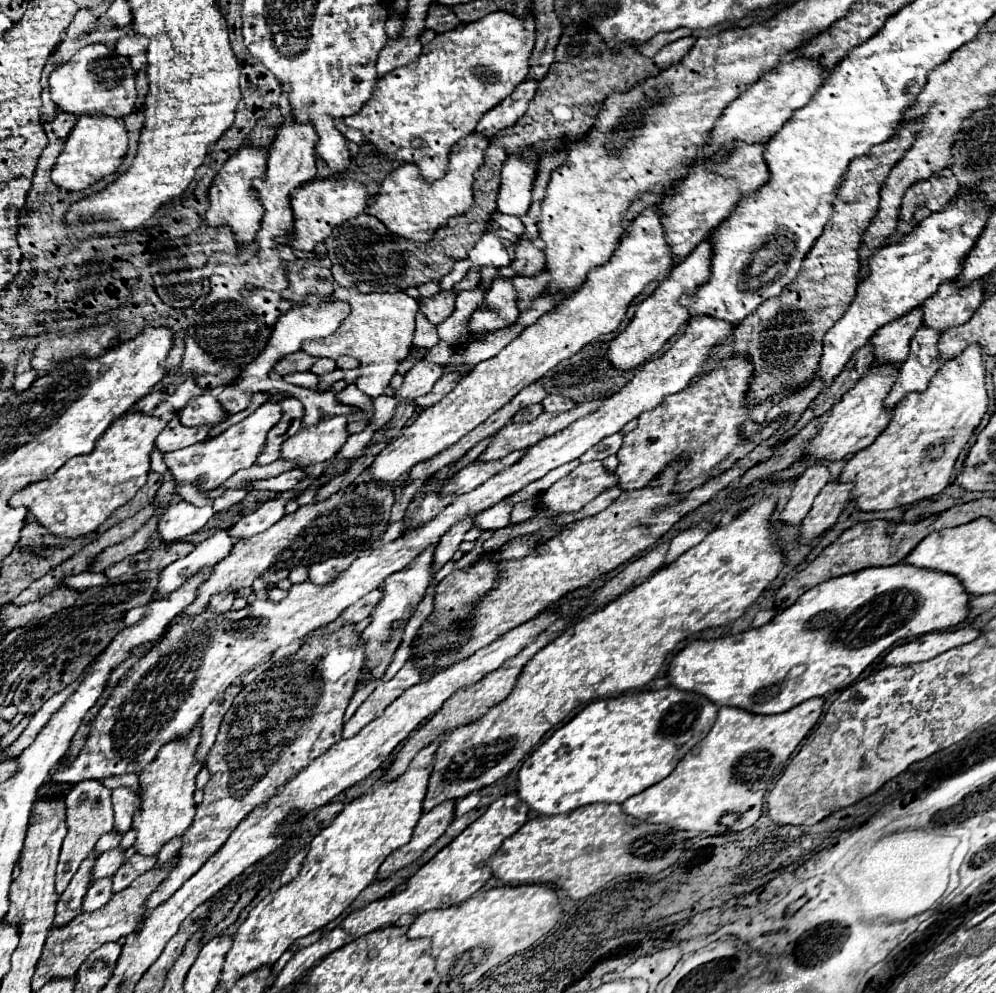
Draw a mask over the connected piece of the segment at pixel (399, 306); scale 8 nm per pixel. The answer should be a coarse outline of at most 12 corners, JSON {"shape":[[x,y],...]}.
{"shape":[[334,292],[350,316],[310,356],[352,356],[356,386],[384,394],[412,346],[418,302],[404,292]]}

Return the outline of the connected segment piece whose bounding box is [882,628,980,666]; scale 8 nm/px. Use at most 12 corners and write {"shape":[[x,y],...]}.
{"shape":[[974,628],[924,634],[894,646],[886,666],[932,660],[950,648],[972,642]]}

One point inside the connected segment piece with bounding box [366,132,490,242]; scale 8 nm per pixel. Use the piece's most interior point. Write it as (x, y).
(410, 206)

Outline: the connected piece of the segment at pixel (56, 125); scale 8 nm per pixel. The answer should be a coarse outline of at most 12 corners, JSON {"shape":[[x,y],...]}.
{"shape":[[58,112],[52,130],[58,138],[66,140],[76,118]]}

